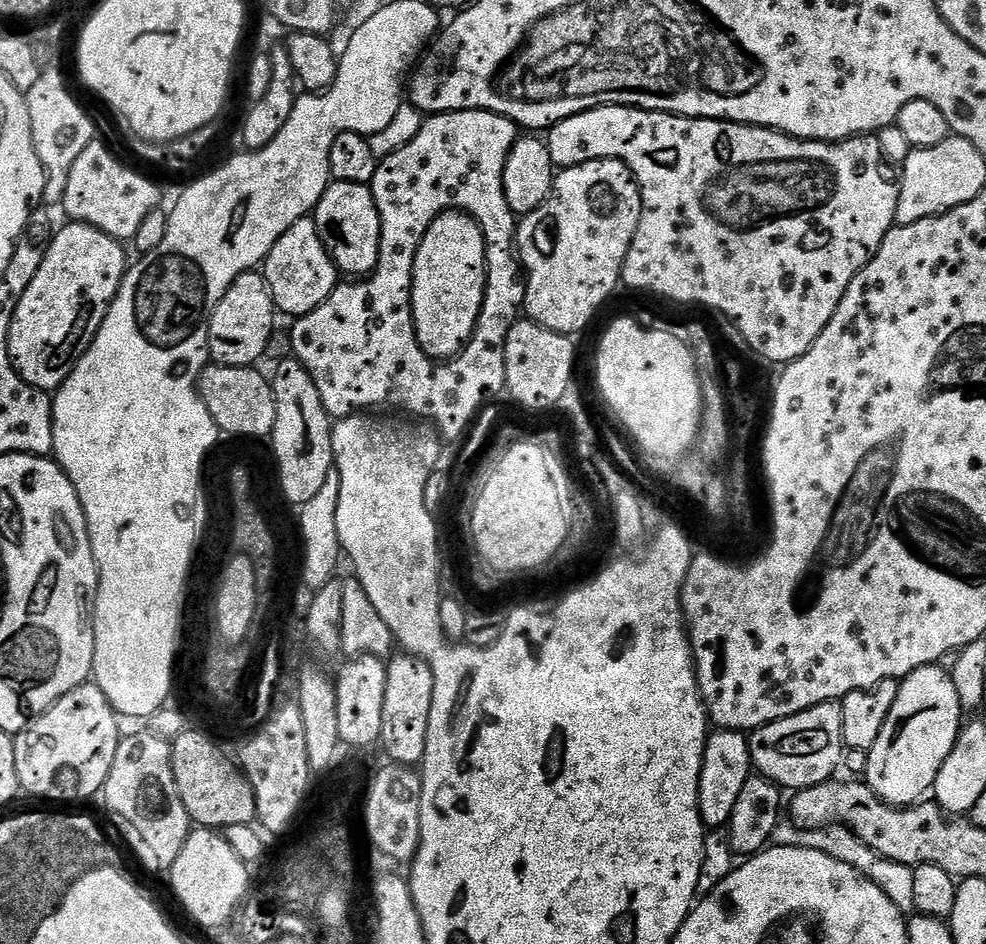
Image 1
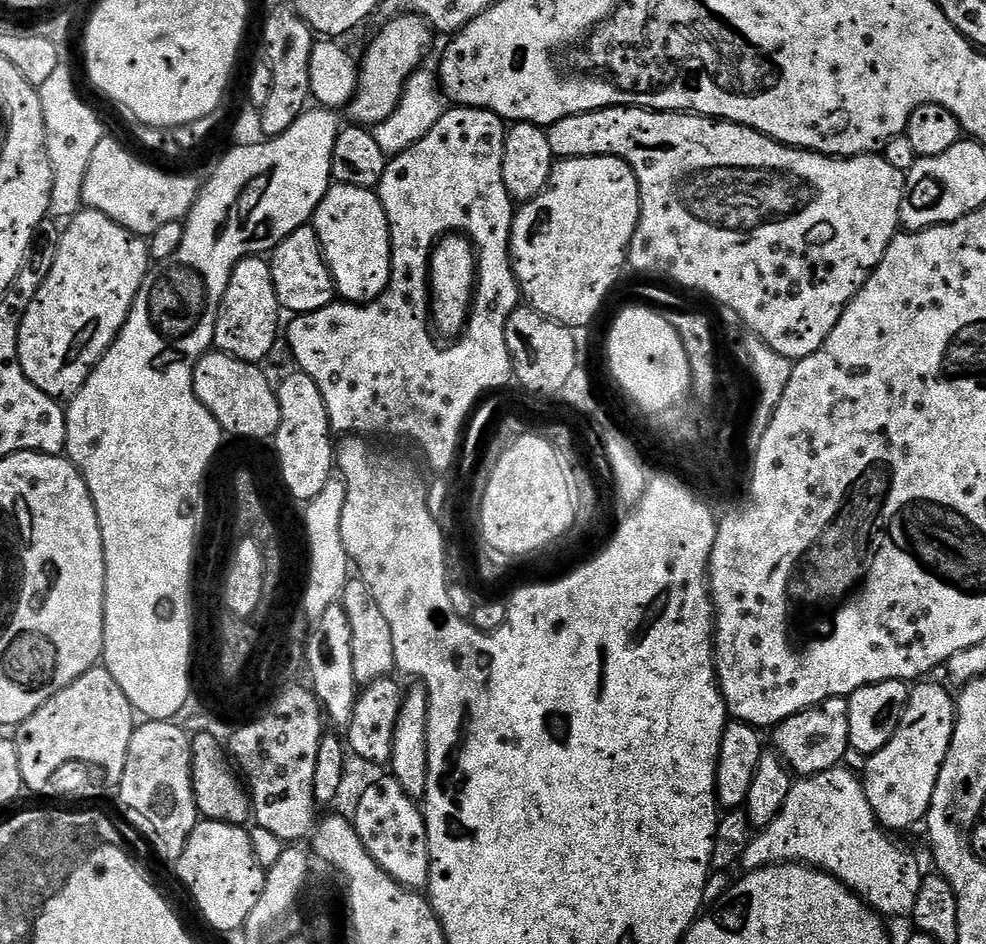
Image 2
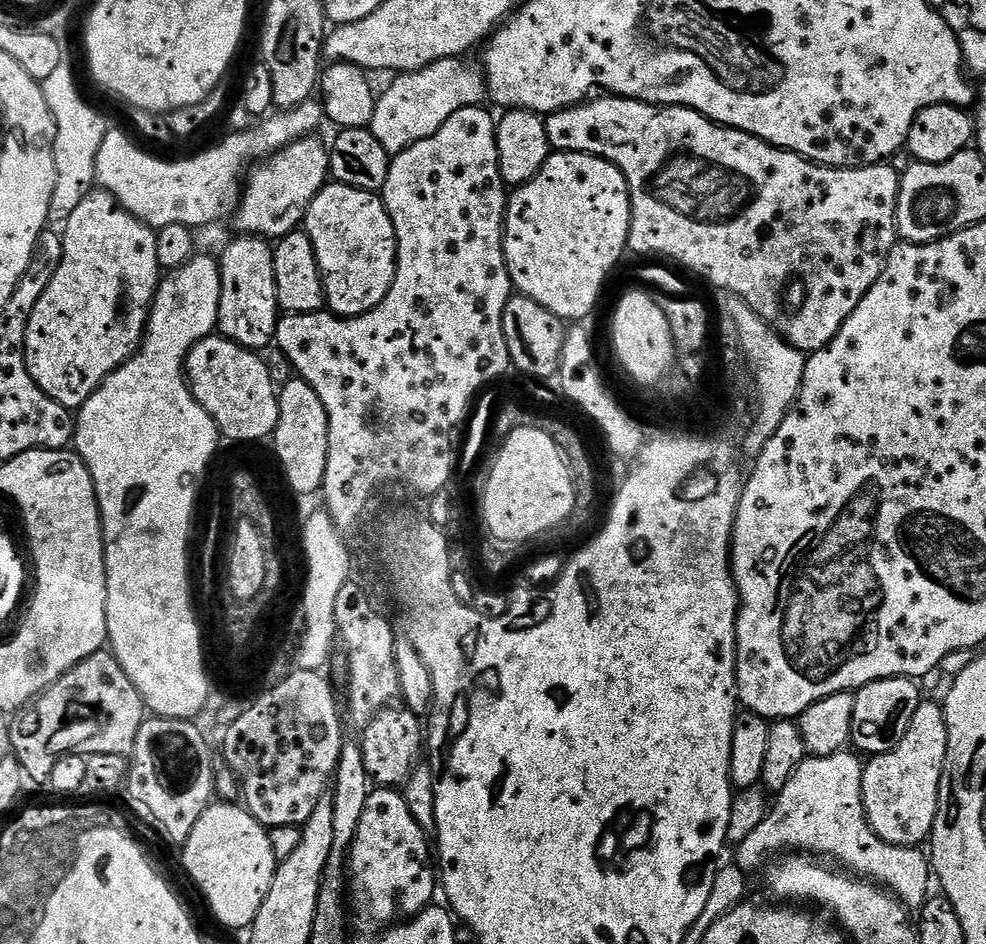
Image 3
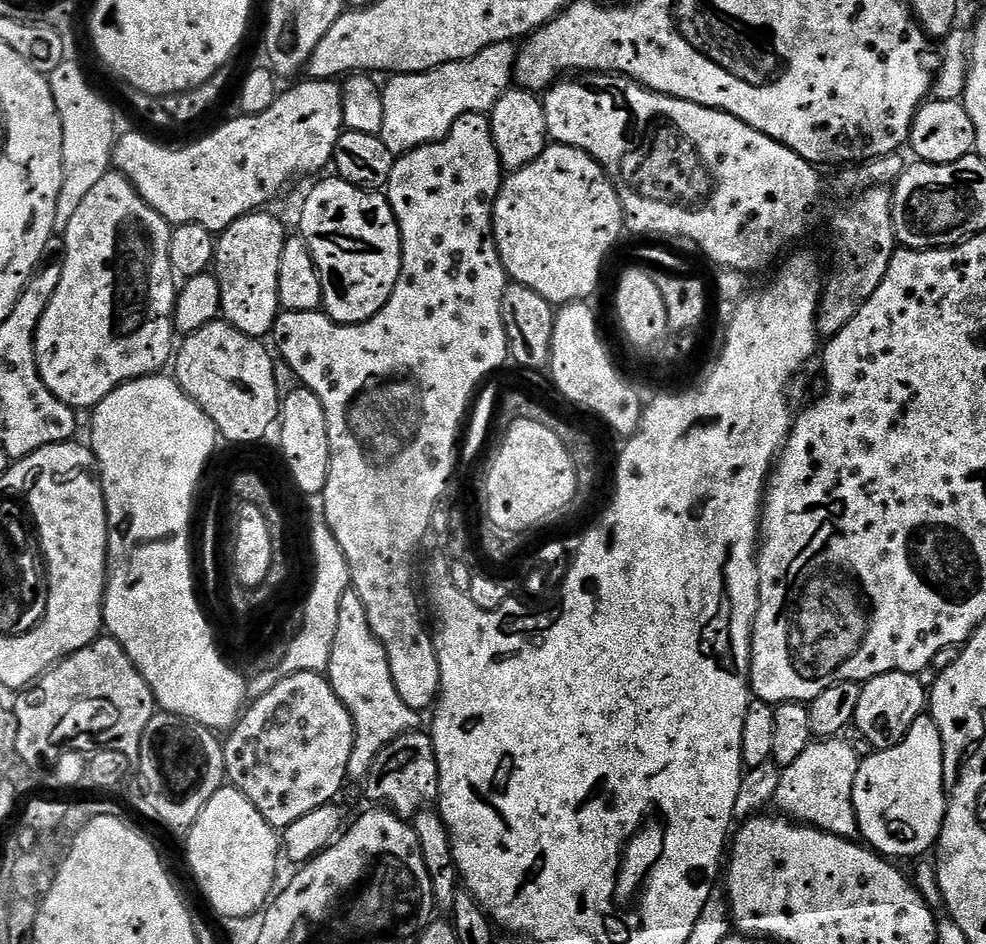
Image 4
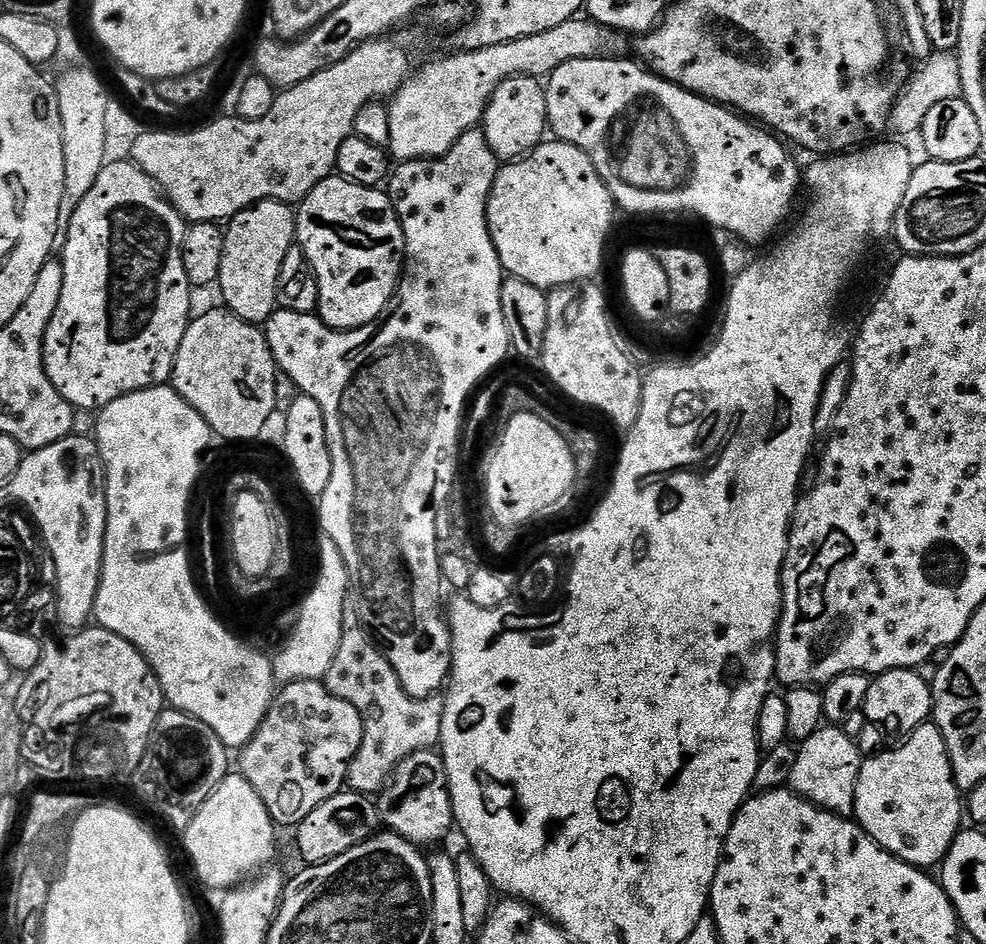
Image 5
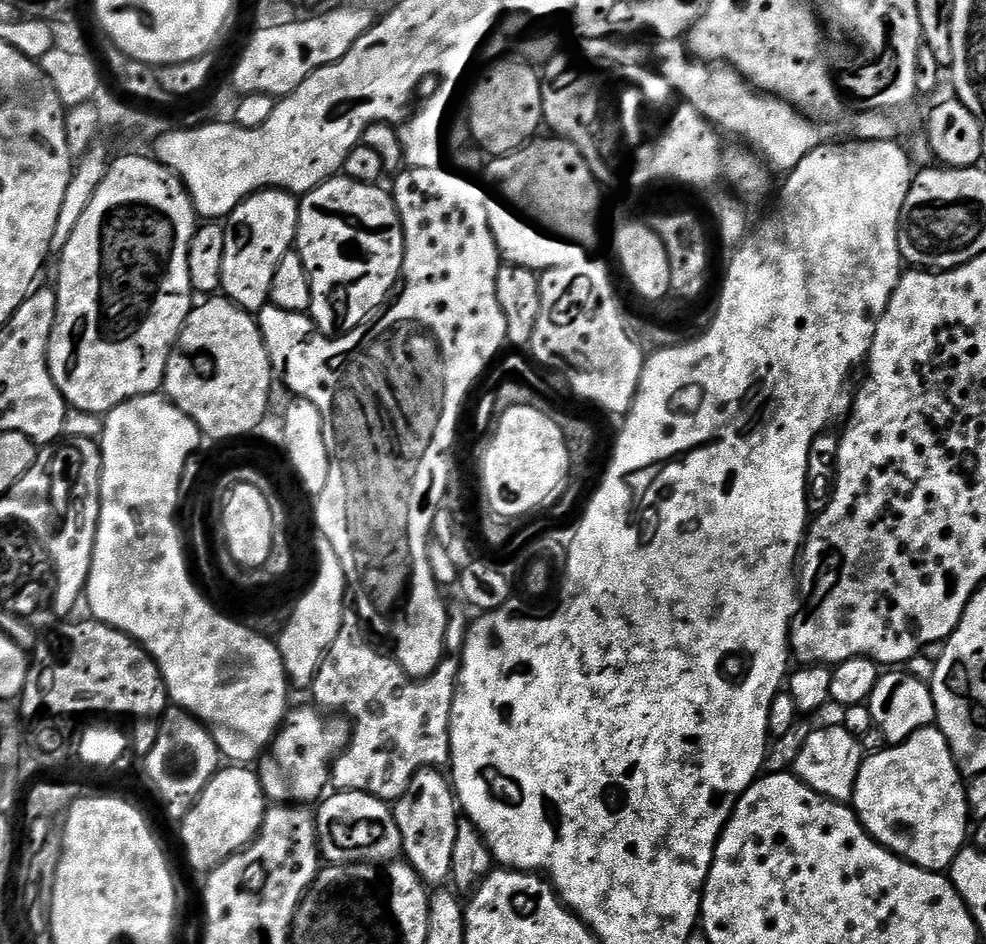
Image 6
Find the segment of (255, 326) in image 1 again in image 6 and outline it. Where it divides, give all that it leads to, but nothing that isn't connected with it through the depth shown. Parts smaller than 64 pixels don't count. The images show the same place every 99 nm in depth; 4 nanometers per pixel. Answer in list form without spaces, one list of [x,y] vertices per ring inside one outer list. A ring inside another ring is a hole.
[[[269,188],[263,192],[255,192],[247,196],[224,224],[226,234],[226,251],[222,254],[222,282],[220,287],[227,299],[233,300],[239,308],[247,312],[259,314],[270,303],[270,282],[274,282],[274,270],[278,270],[278,262],[293,251],[298,230],[298,214],[300,200],[293,193],[282,192],[279,188]]]

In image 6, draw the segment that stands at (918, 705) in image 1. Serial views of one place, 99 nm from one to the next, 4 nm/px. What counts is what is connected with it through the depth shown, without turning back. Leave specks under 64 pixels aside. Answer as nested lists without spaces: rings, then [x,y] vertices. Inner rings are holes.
[[[935,726],[918,730],[900,744],[884,746],[873,756],[865,755],[856,775],[856,789],[850,804],[862,827],[881,846],[927,872],[943,873],[951,869],[954,858],[958,858],[970,840],[966,780],[956,765],[946,738]]]

